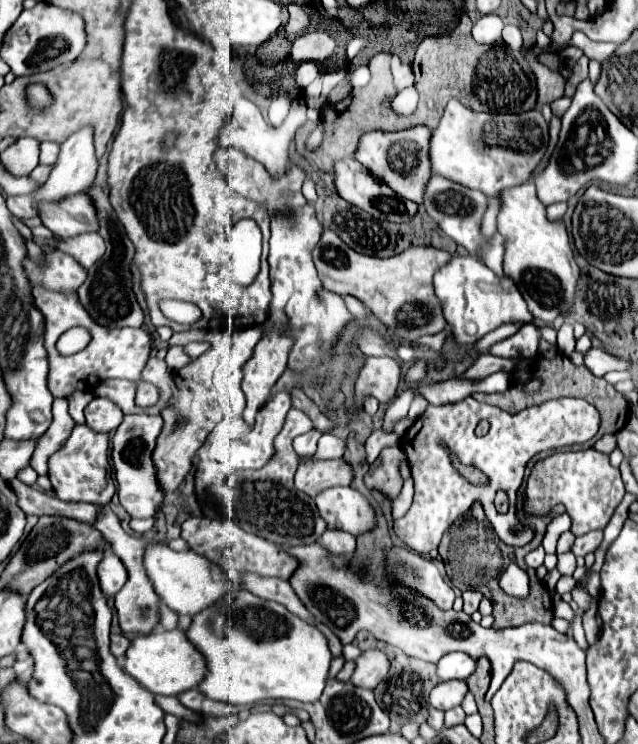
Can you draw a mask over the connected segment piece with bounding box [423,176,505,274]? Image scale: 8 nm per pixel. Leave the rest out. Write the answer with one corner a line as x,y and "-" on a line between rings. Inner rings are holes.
433,176
429,180
429,186
425,188
425,202
423,202
427,214
439,224
439,228
449,236
453,238
459,246
467,248
469,254
477,256
481,254
485,258
485,264
501,274
503,268
503,254
505,254
505,238
495,232
491,242
481,234
481,220
483,220
483,214
487,210
487,196
479,190
471,190
471,188
465,188
465,186
459,186
457,182
449,180
449,178
441,178
441,176

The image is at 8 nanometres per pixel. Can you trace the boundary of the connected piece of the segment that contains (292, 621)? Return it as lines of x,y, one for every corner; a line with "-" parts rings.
243,590
233,602
219,602
217,606
209,606
209,610
203,610
203,614
197,614
197,618
193,618
191,628
187,630
187,638
205,654
207,658
207,666
209,666
209,674
205,676
205,680
199,684
199,690
211,698
211,700
221,700
227,704
253,704
257,700
299,700
299,702
317,702
317,698
321,698
327,678
329,678
329,666
331,666
331,650
327,644
327,638
309,622
301,620
297,614
291,614
285,606
277,604
277,602
269,602
269,600
261,600
257,596
253,596
251,592

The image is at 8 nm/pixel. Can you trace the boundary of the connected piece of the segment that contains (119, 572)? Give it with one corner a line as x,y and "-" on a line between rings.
105,554
105,558
101,560
101,566
97,568
99,574
99,582
101,582
101,590
107,596
115,596
123,584
127,582
127,570
123,566
123,562
113,554

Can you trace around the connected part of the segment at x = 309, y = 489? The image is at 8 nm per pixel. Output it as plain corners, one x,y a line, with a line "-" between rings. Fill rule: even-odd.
303,456
295,474
295,486
309,496
319,494
329,486
349,486
351,468
345,460
311,460

